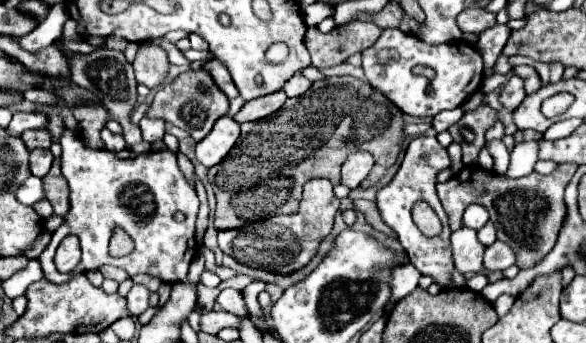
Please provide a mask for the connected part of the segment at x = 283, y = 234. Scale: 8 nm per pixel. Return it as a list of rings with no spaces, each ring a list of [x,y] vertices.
[[[326,178],[310,180],[304,186],[304,196],[300,200],[300,208],[296,214],[272,216],[262,222],[250,222],[244,228],[222,230],[218,232],[218,246],[224,254],[232,256],[240,264],[288,276],[304,268],[316,256],[320,242],[330,234],[334,226],[332,216],[336,216],[338,206],[340,200],[334,196],[334,186]]]

